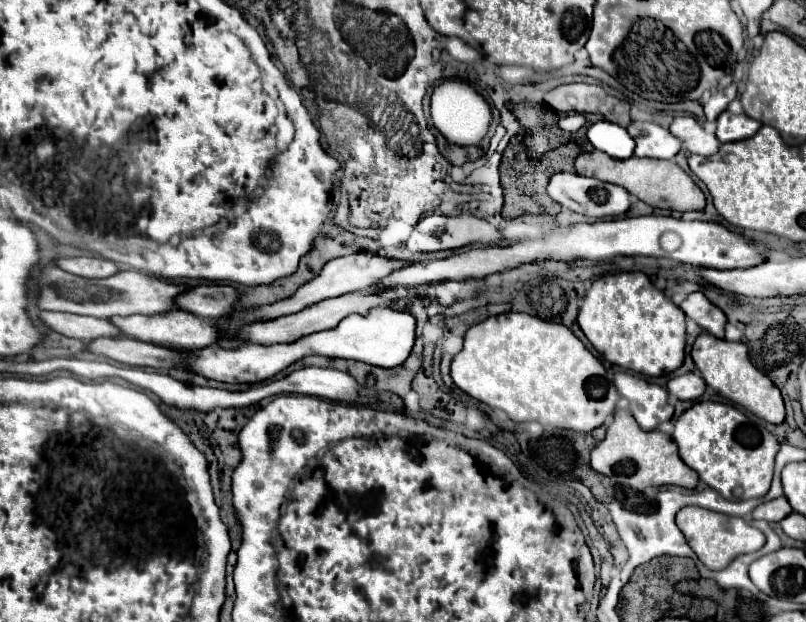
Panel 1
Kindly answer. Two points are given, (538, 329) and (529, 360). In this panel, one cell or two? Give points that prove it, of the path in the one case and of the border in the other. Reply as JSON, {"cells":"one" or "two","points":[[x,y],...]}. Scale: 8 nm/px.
{"cells":"one","points":[[526,343]]}

